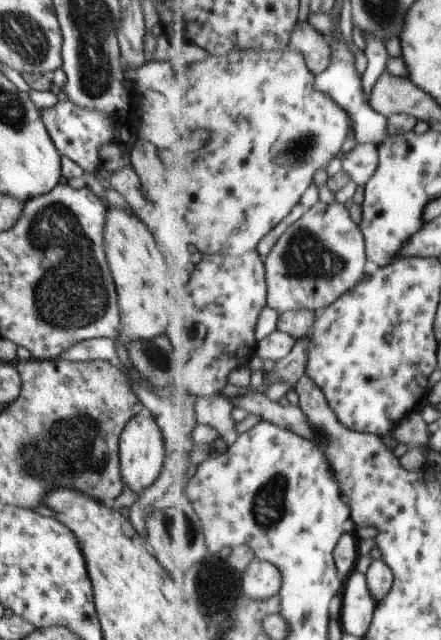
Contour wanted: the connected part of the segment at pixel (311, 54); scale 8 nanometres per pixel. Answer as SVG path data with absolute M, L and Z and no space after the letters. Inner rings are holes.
M301 22L295 28L289 50L299 50L306 54L307 66L311 67L315 76L323 74L331 66L333 48L329 40L315 28L301 28Z

